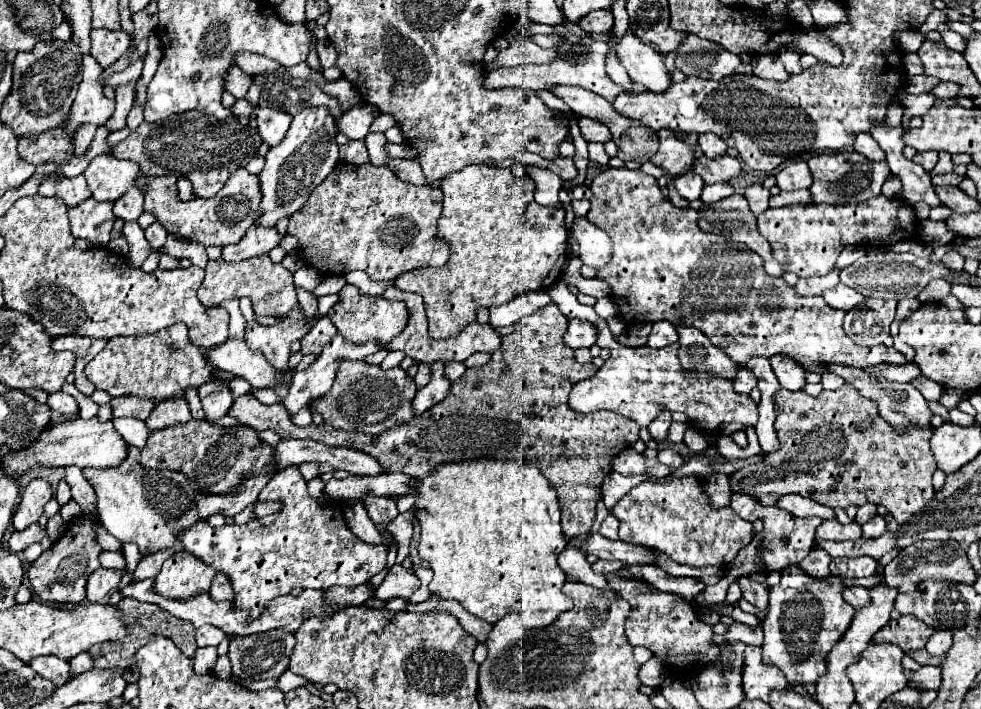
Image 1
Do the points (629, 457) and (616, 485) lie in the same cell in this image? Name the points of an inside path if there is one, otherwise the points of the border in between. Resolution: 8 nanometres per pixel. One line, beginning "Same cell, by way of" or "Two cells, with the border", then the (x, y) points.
Two cells, with the border (612, 471), (618, 472), (620, 475), (623, 476), (633, 477), (636, 475), (642, 475)

